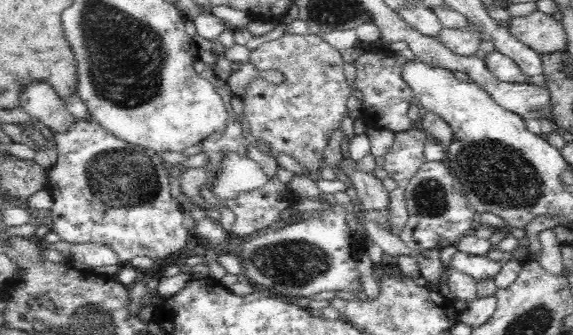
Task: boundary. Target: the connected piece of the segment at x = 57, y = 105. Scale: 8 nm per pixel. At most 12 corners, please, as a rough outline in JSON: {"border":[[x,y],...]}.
{"border":[[48,84],[24,88],[22,110],[52,132],[76,122]]}

